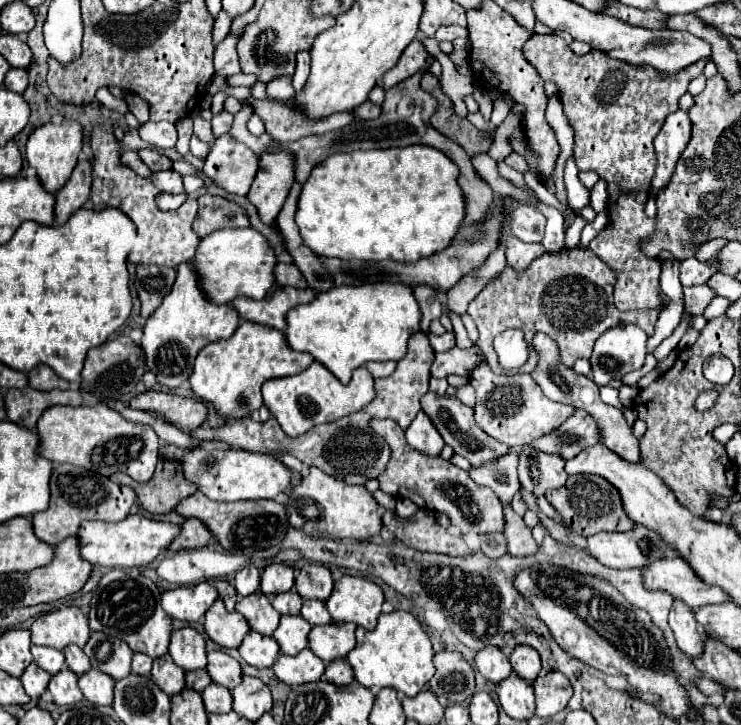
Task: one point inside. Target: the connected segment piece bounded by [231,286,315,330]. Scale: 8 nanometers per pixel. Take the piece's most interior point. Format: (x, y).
(271, 312)

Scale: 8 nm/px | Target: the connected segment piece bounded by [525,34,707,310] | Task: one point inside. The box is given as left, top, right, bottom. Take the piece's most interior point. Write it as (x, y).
(615, 122)

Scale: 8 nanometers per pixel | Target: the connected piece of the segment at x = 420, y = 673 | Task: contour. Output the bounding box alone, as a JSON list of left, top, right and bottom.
[347,612,433,696]

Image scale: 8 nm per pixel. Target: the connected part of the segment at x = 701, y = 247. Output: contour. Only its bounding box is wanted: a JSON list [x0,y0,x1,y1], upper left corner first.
[695,240,725,262]

